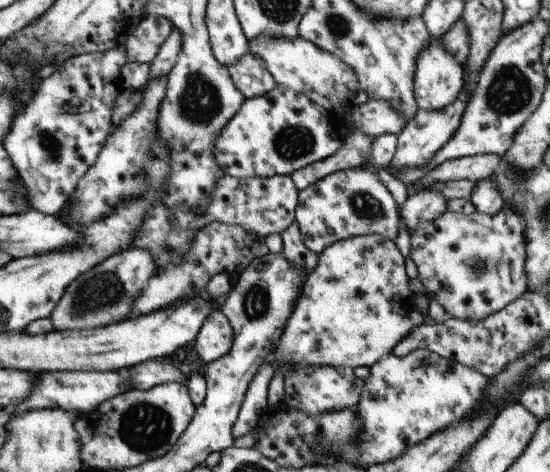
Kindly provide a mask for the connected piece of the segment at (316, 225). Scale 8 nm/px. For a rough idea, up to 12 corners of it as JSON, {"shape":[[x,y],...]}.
{"shape":[[395,135],[365,167],[298,191],[294,219],[318,254],[365,235],[394,240],[398,204],[376,172]]}

